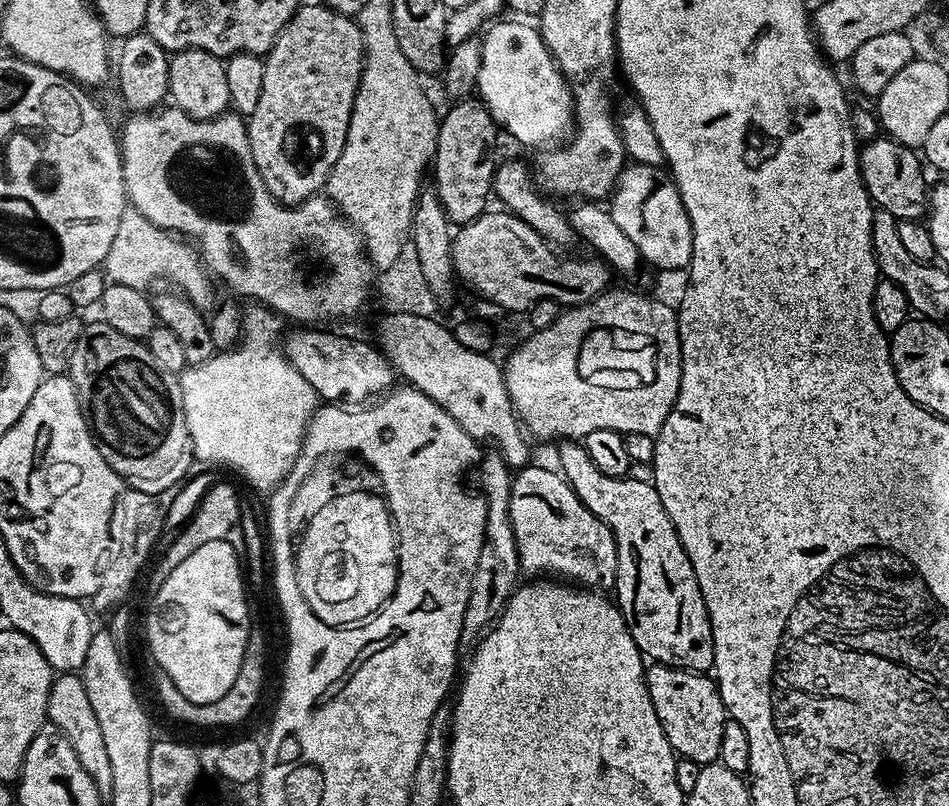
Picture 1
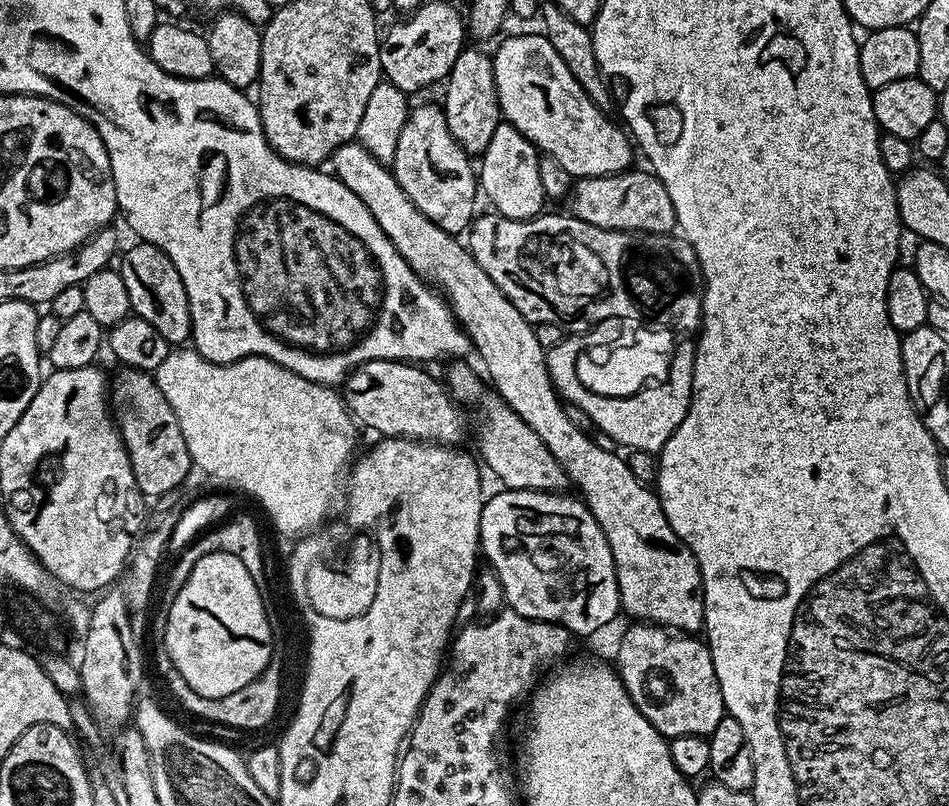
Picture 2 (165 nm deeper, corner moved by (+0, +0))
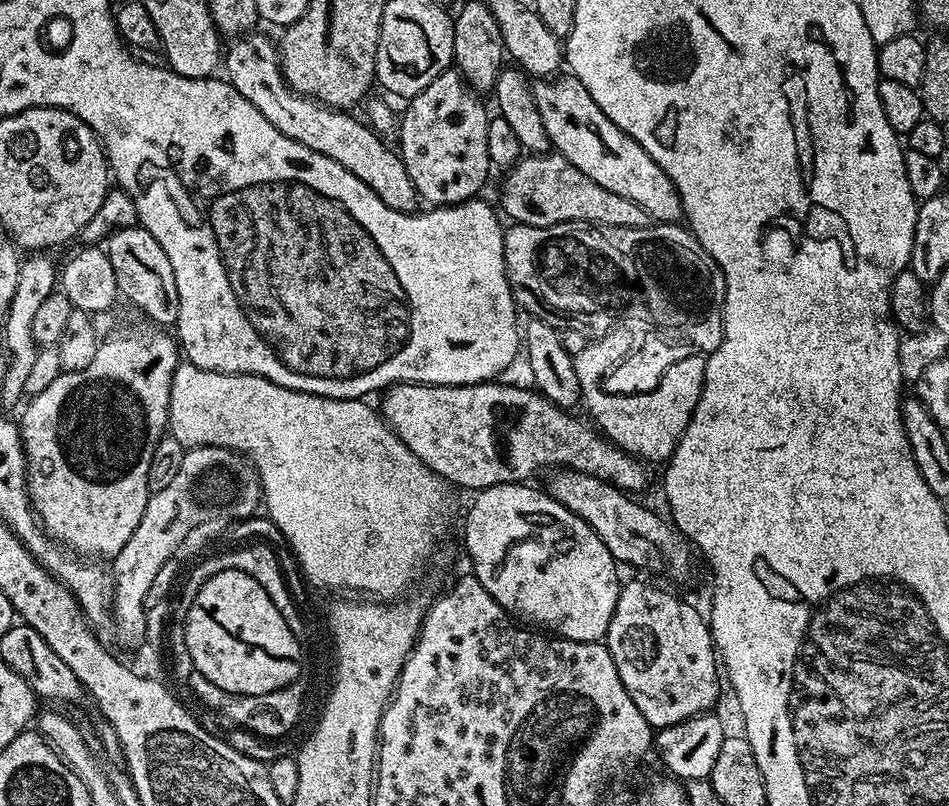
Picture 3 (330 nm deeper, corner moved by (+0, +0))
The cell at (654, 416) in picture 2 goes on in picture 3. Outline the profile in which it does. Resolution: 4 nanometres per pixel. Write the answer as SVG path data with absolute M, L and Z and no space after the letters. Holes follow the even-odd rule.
M607 331L589 339L574 359L582 404L588 407L595 427L630 456L644 462L667 462L691 422L694 406L698 406L698 398L704 389L700 360L684 360L684 364L676 364L676 368L668 372L664 388L660 388L660 392L652 392L652 396L640 396L640 400L612 400L612 396L604 396L604 392L600 392L600 372L604 372L604 368L608 368L608 360L612 360L612 335Z

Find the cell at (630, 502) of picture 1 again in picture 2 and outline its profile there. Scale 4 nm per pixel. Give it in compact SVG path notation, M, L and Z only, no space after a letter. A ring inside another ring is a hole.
M353 142L333 150L330 168L347 188L354 190L354 194L362 198L366 210L374 214L374 222L382 226L382 234L390 238L394 250L398 250L398 254L420 275L421 280L439 289L448 301L448 307L451 308L457 324L464 329L468 341L472 343L475 355L480 355L485 368L483 371L486 376L488 371L487 379L491 387L504 399L506 406L510 406L510 410L514 410L514 414L518 414L518 418L522 418L522 422L526 422L526 426L530 426L530 430L534 430L534 434L538 434L538 438L546 442L550 454L554 454L562 470L566 470L571 487L577 488L575 491L598 522L602 534L606 534L606 542L610 542L621 609L625 613L629 612L631 619L636 622L659 624L662 628L671 628L685 634L699 633L704 627L704 583L700 580L700 563L697 562L696 555L680 541L678 534L674 534L660 504L659 495L653 489L651 492L632 473L631 466L622 457L611 452L611 447L608 449L595 444L589 433L578 430L578 426L574 426L574 422L566 418L565 401L552 385L548 354L538 342L534 325L522 314L518 314L514 302L510 302L510 298L506 298L506 294L502 294L502 290L494 286L490 274L486 274L486 270L478 266L471 252L461 241L460 244L456 241L459 239L453 233L442 230L442 226L434 226L434 222L430 222L430 218L426 218L426 214L418 210L418 206L406 196L406 190L398 186L395 174L385 161L374 158L370 150L366 150L358 142Z

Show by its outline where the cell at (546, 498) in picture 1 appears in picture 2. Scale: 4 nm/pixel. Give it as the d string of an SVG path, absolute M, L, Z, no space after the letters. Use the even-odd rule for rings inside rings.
M500 490L497 496L489 495L484 502L482 518L480 519L480 552L487 563L496 571L502 582L505 605L511 611L529 616L531 620L541 620L547 624L561 624L569 632L580 636L592 636L599 628L604 628L616 615L621 615L620 591L618 590L618 578L614 558L610 550L610 542L606 542L606 534L598 526L598 522L590 514L590 510L584 505L583 499L575 495L561 494L558 492L535 492L534 490Z

